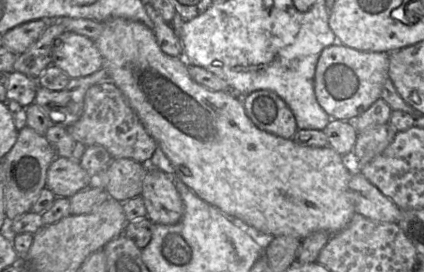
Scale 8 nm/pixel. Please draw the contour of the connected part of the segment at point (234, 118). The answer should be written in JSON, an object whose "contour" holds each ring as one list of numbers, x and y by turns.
{"contour":[[114,18,102,23,103,30,95,40,95,44,103,57,103,68,108,73,108,79,121,90,147,133,168,157,174,167,175,177,186,184,199,198,217,207,225,215,238,219,243,225,271,237,291,236,304,240,317,231,325,231,333,235,351,222,356,215,352,194,348,187,352,174,344,166,342,156,335,150,329,146,321,148,301,146,293,139,284,139,259,129,246,114,242,98,232,91,213,91,196,83,189,75,188,64,185,59,165,54,160,49,153,30,143,23,123,18]]}

